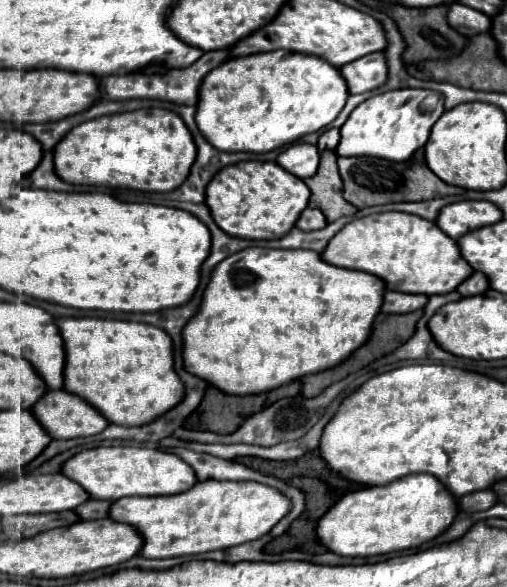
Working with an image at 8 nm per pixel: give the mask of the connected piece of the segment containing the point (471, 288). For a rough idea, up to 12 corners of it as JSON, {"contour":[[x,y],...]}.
{"contour":[[476,271],[456,291],[482,295],[488,289],[486,275]]}

